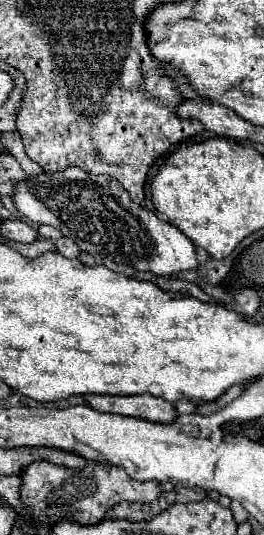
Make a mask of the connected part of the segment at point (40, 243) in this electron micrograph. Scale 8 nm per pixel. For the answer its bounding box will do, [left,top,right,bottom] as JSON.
[16,239,54,259]

